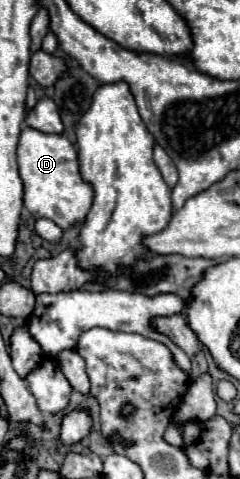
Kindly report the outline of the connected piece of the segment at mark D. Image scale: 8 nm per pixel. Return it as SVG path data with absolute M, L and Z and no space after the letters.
M23 129L17 147L19 173L23 179L23 205L29 209L33 219L51 219L63 231L69 225L81 223L93 205L93 187L81 177L77 151L63 135L37 133L35 129Z

